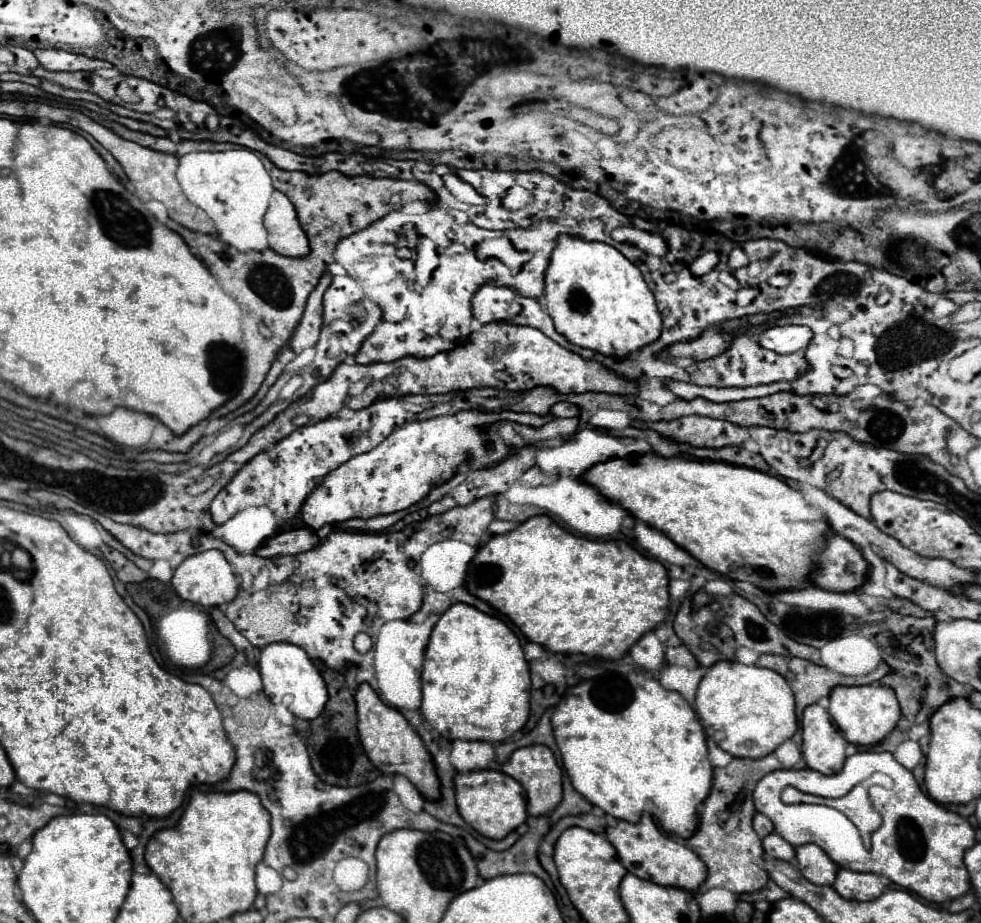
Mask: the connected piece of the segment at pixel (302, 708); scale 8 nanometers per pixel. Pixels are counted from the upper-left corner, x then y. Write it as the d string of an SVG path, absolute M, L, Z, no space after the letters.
M287 642L267 644L261 650L257 666L259 666L261 680L263 680L263 692L273 704L279 704L285 696L289 696L291 698L289 710L297 718L313 720L319 716L319 712L323 710L323 706L327 702L327 688L325 688L325 682L323 682L319 670L309 660L307 652L303 652L303 648L299 648L295 644L287 644Z

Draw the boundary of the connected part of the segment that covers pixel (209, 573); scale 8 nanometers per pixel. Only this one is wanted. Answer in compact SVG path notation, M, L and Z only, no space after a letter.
M207 550L207 552L193 554L187 560L183 560L171 578L171 586L181 600L201 604L205 608L231 602L237 594L237 588L239 588L235 576L233 576L231 564L225 560L225 556L219 550Z

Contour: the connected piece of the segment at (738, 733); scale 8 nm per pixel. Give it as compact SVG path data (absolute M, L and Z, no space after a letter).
M717 662L699 682L695 712L705 734L735 758L763 758L797 732L795 700L785 678L769 668Z

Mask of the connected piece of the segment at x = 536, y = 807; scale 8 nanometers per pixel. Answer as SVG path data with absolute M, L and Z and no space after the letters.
M527 746L511 754L507 764L501 768L507 776L515 778L527 792L527 812L529 816L545 816L561 802L561 768L555 762L553 752L547 746Z

